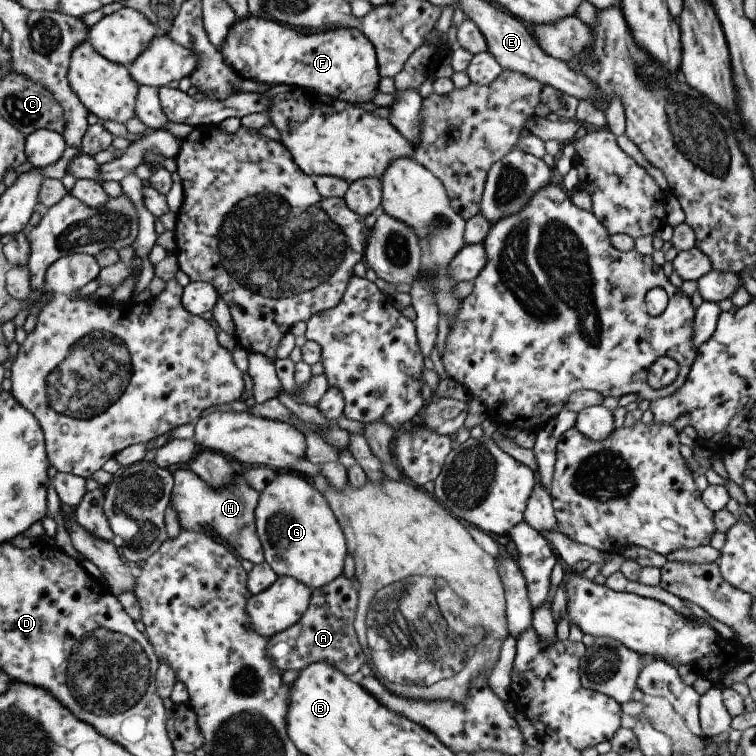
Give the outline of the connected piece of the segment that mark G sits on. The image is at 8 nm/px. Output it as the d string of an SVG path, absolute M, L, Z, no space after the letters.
M279 474L259 493L255 525L265 562L279 577L294 577L314 590L343 574L347 544L342 527L324 495L304 475Z

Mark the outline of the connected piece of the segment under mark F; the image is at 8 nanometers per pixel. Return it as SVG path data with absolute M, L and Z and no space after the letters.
M249 14L236 19L230 32L219 48L224 62L232 67L243 79L267 84L289 84L296 87L313 89L321 95L356 104L369 102L379 92L381 79L376 51L372 41L356 27L326 29L324 31L301 31L294 26L274 22L268 17Z

